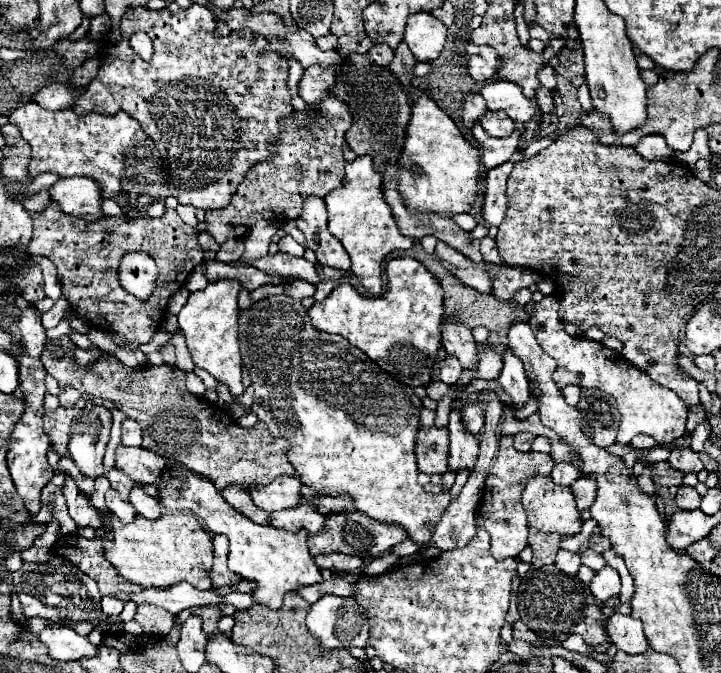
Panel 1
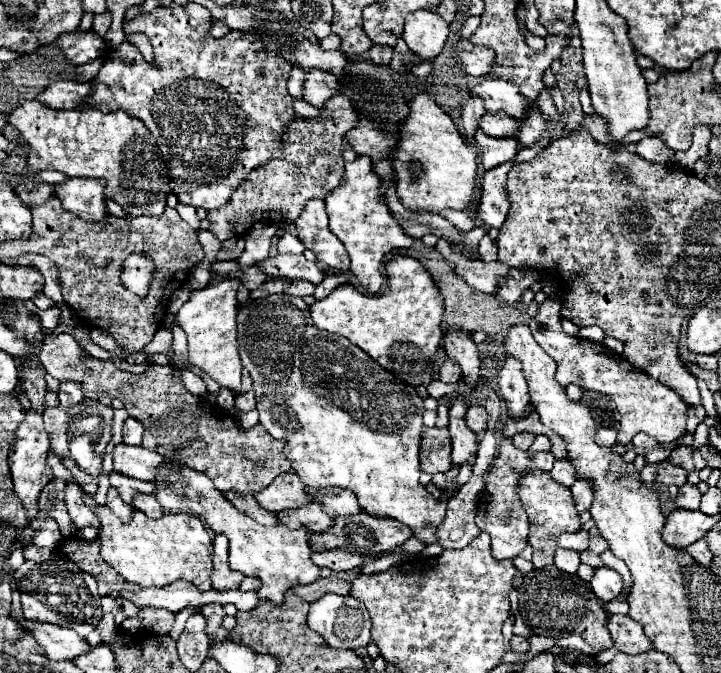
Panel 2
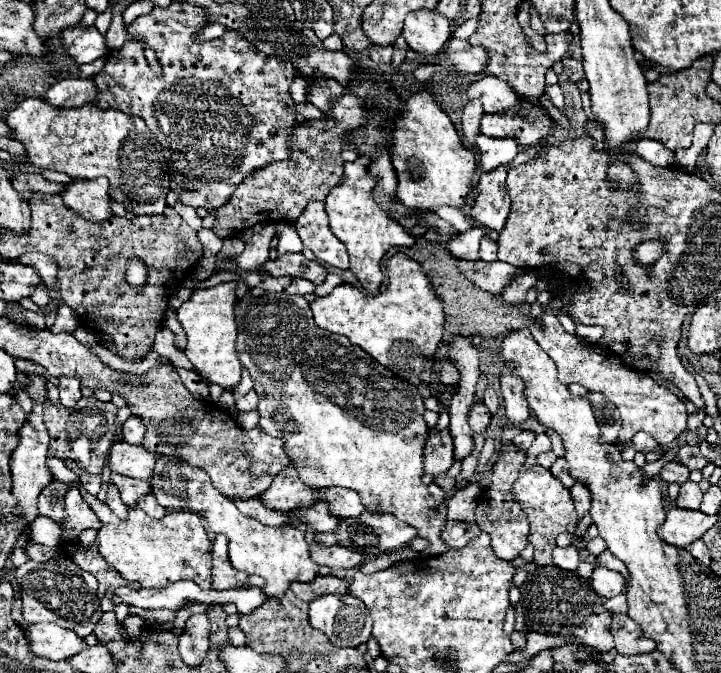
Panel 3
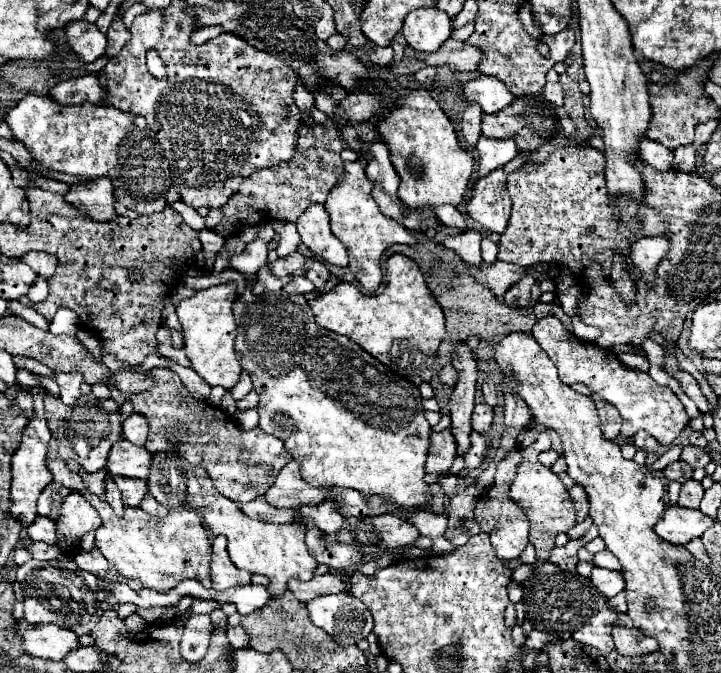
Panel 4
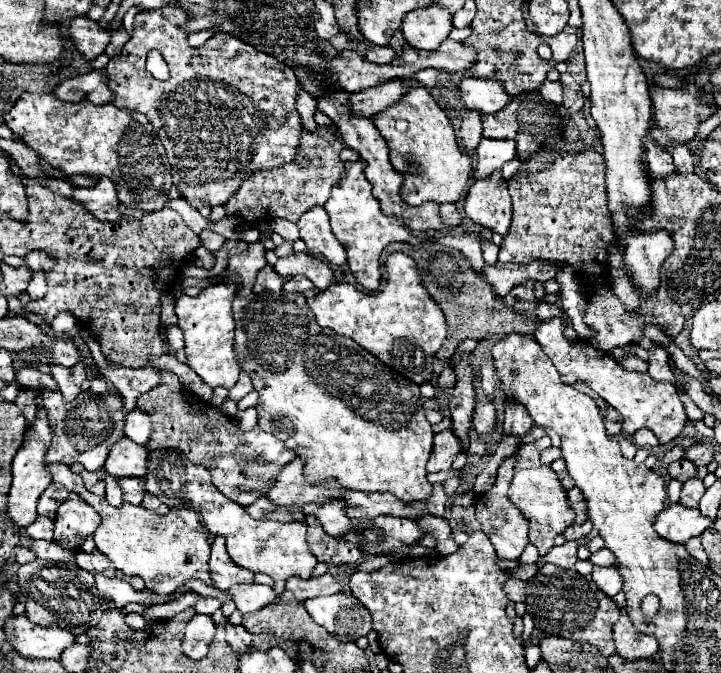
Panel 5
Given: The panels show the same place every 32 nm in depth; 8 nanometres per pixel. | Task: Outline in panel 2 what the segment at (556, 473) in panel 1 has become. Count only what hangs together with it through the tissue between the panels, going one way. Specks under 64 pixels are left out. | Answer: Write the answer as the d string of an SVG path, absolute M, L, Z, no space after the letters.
M556 460L550 476L562 486L572 486L576 482L576 472L572 472L572 464L568 464L568 460Z

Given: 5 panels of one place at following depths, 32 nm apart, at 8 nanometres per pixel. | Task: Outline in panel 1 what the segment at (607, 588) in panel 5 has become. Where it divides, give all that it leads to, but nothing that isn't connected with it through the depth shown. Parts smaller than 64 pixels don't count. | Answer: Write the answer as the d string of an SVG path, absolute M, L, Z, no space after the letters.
M604 566L600 572L594 574L594 578L590 582L590 590L592 590L592 594L598 602L604 602L612 596L618 596L620 594L620 576L618 576L618 572L610 566Z

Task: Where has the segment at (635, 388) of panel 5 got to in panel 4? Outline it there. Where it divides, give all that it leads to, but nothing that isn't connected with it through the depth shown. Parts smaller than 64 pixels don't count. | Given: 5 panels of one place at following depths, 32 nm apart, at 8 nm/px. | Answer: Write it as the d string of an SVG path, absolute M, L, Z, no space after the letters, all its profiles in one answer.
M546 316L542 320L538 320L534 326L532 326L532 336L536 338L536 342L540 344L540 348L552 358L552 362L556 364L558 368L558 378L564 382L564 384L574 384L574 382L582 382L586 384L592 392L598 392L602 394L610 404L614 404L622 416L622 430L620 430L620 436L622 438L632 438L638 430L646 430L650 436L654 436L660 444L672 444L680 432L686 428L686 410L684 410L684 404L678 400L678 396L670 390L670 388L664 388L660 384L656 384L654 380L649 376L648 372L640 372L640 370L628 370L622 366L622 362L618 360L618 356L608 350L604 352L604 348L596 348L592 342L582 342L578 340L574 334L566 332L566 328L562 326L562 322L556 318L556 316Z

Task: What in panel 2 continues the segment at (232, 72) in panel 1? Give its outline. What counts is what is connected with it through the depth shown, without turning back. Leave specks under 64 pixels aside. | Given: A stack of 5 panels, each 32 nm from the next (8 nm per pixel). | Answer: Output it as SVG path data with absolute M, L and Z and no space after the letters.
M170 4L170 6L162 6L156 8L152 12L140 12L136 18L132 20L124 20L124 34L130 36L134 32L144 32L152 46L154 46L154 60L152 62L144 62L142 54L128 42L124 40L120 46L116 48L104 48L102 52L102 68L98 72L98 76L92 80L92 96L88 96L88 100L84 100L84 104L76 110L82 108L96 108L100 112L116 112L116 110L124 110L126 114L142 120L142 124L148 128L148 132L154 136L154 140L158 142L160 154L164 156L164 162L168 164L168 176L170 176L170 184L172 184L172 194L178 196L180 204L190 204L194 208L204 208L204 210L212 210L212 208L220 208L224 204L228 204L232 192L238 188L238 184L248 176L250 170L254 170L256 166L262 166L264 162L272 160L272 158L280 158L280 146L282 146L282 134L284 134L284 126L294 118L294 108L292 108L292 96L286 90L286 76L290 76L290 62L276 56L276 52L266 52L264 44L260 44L260 40L252 40L250 36L244 36L244 32L228 32L224 38L212 38L210 36L210 28L212 28L212 16L208 12L208 8L200 6L200 4L188 4L188 6L178 6L178 4Z

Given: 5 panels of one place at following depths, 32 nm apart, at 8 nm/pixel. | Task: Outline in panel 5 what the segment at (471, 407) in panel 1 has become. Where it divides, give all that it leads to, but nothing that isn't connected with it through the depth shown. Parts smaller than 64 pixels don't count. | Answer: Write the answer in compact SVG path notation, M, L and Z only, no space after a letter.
M478 402L472 416L472 426L478 434L490 434L496 426L496 408L492 402Z

